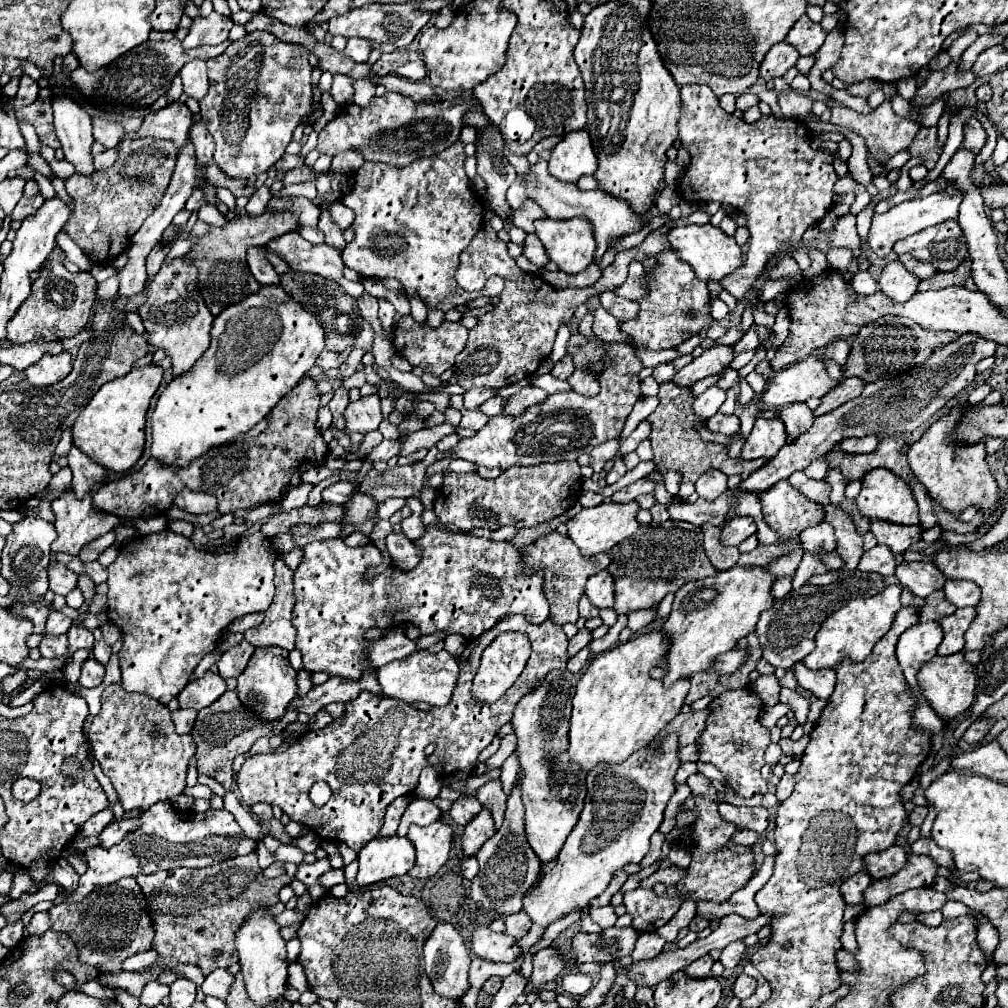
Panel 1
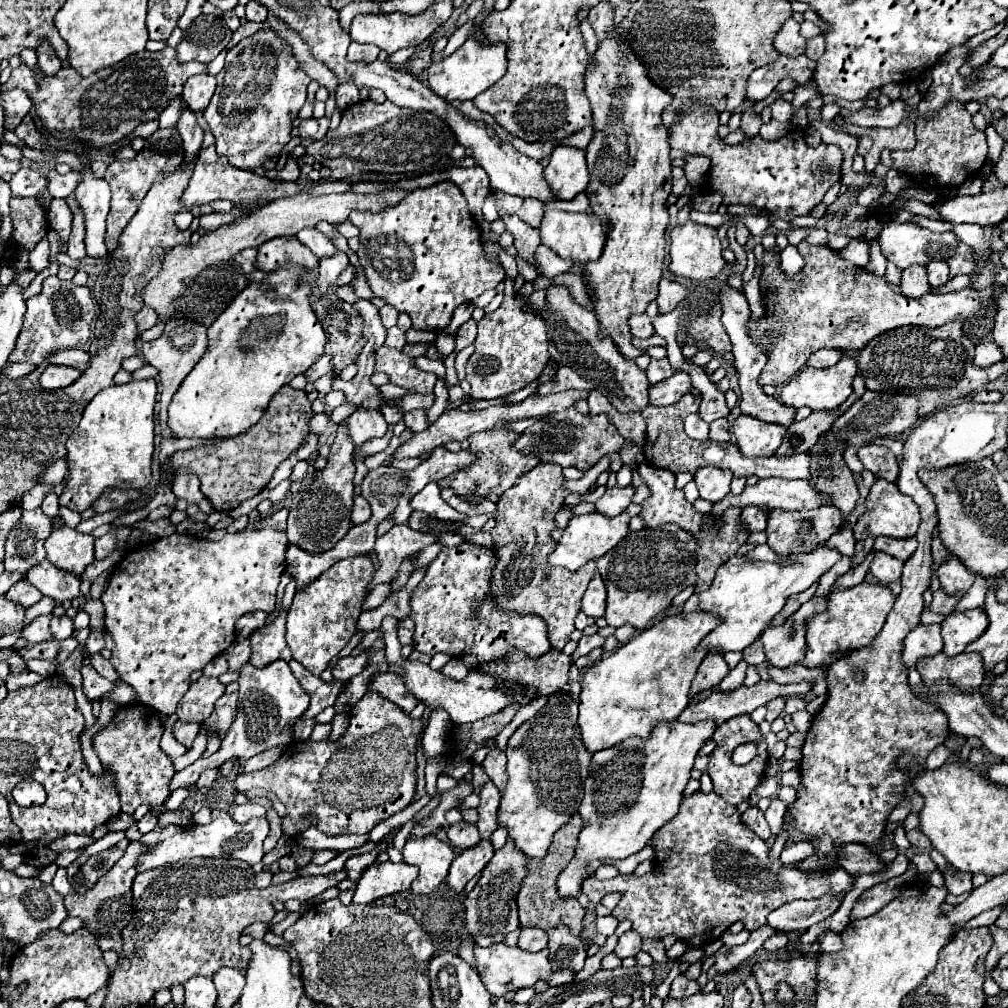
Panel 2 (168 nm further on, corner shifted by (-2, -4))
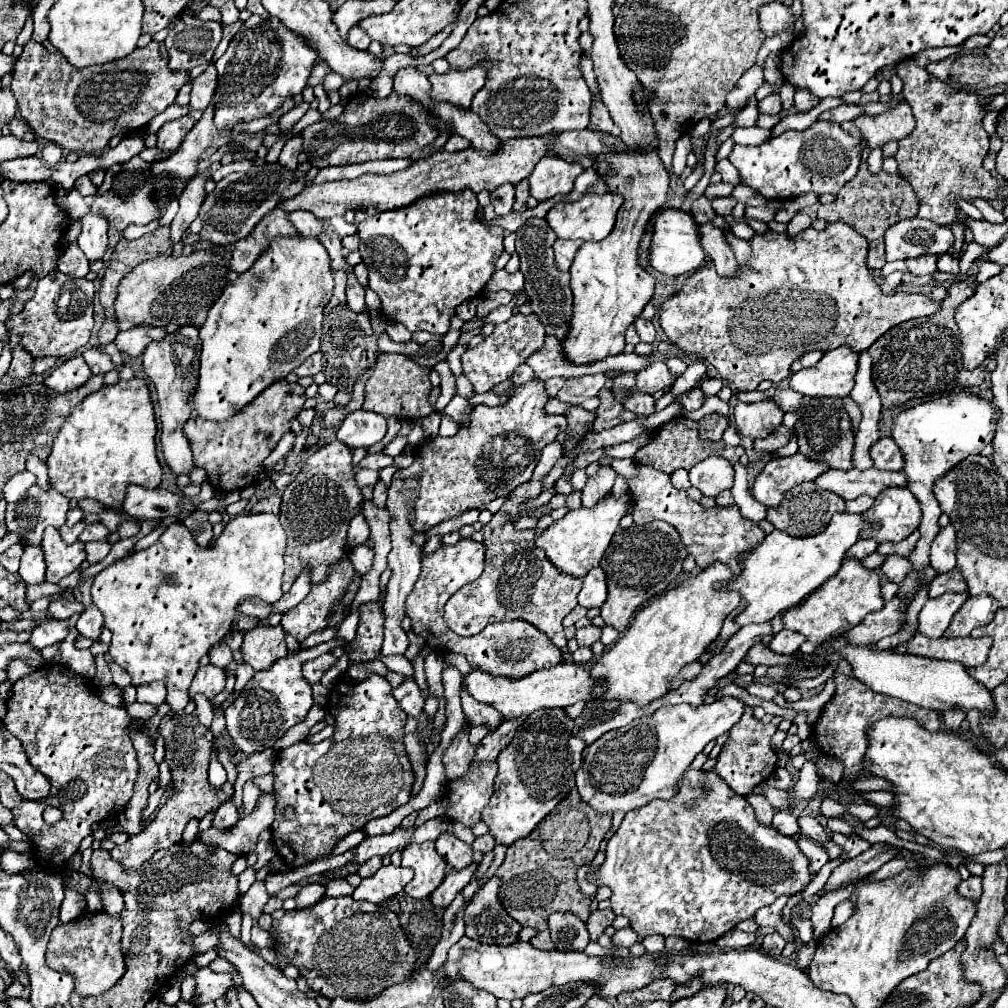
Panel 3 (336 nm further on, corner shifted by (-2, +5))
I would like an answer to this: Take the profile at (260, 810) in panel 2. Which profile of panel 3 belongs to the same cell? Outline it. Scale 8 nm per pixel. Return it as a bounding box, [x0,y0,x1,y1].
[213,798,239,828]

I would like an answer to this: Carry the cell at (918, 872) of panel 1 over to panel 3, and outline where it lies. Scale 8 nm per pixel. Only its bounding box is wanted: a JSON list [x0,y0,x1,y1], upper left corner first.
[831,900,855,928]

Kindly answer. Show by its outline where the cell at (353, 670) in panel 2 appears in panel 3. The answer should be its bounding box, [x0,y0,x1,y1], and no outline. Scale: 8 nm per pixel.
[303,652,337,684]

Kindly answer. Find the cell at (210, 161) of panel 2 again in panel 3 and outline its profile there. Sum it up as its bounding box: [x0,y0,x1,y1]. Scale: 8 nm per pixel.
[171,170,211,244]

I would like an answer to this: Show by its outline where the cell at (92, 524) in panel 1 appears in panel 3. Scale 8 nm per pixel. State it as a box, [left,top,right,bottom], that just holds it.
[43,528,87,582]

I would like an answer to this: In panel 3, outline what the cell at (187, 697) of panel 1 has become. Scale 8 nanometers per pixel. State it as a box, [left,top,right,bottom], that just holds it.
[189,664,225,698]

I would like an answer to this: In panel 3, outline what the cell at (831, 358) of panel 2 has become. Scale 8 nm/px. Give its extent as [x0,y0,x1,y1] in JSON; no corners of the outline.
[791,350,825,372]

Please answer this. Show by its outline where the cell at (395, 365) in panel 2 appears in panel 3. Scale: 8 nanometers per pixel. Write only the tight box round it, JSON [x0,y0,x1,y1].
[363,354,433,420]

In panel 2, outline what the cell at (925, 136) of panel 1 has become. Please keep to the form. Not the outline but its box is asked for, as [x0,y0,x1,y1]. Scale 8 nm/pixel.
[891,103,987,189]

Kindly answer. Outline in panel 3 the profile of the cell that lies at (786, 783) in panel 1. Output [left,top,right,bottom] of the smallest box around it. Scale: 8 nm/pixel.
[773,810,799,836]

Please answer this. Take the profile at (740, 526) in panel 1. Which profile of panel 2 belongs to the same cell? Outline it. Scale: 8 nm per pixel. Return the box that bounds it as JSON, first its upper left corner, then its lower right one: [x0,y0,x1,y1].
[741,507,769,533]

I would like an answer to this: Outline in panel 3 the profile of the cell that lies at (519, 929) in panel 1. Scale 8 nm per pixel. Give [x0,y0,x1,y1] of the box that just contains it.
[531,930,555,950]

